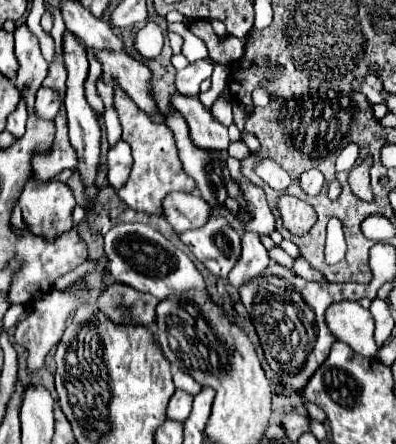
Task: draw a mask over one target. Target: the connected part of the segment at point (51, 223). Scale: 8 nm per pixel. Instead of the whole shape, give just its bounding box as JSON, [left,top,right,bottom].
[18,176,76,240]

